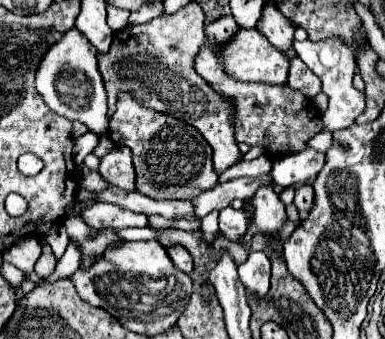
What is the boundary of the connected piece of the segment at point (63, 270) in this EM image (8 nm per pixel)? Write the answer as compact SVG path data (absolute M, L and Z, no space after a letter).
M68 245L66 253L62 255L62 259L56 263L56 269L50 277L44 279L44 283L52 283L52 281L58 281L58 279L64 279L64 277L70 277L70 273L74 273L74 269L78 269L78 259L80 253L74 245Z

